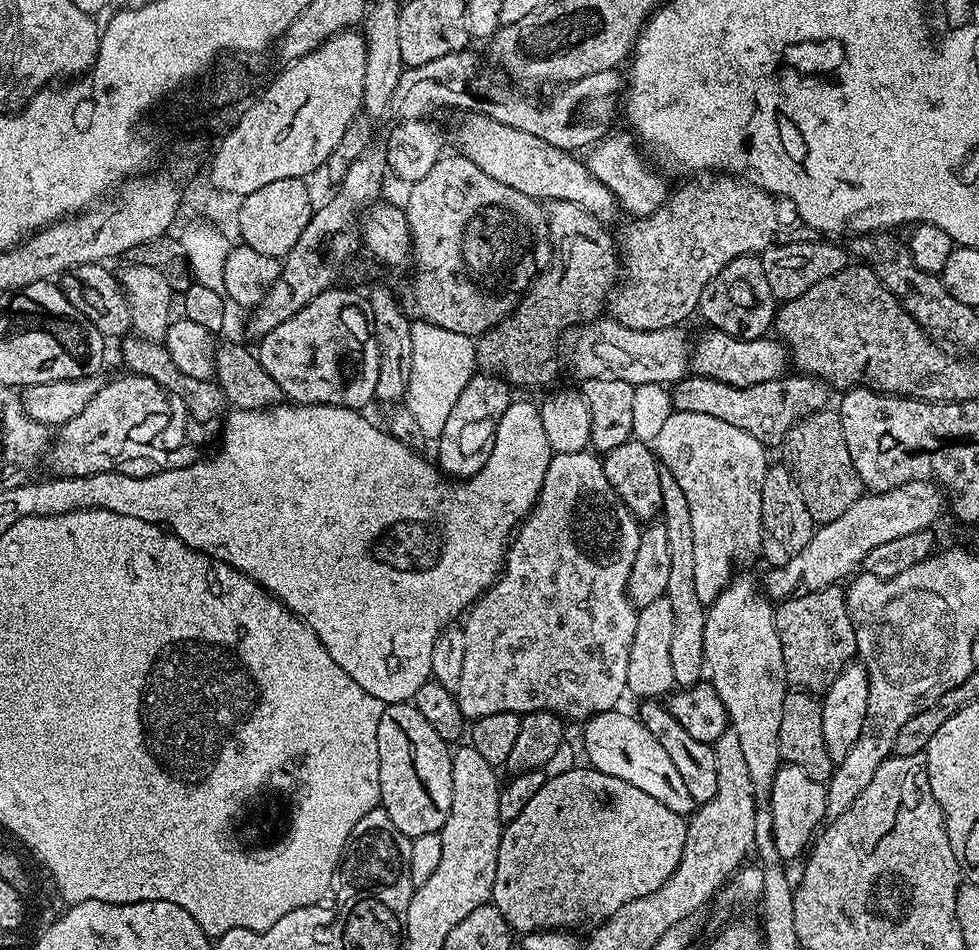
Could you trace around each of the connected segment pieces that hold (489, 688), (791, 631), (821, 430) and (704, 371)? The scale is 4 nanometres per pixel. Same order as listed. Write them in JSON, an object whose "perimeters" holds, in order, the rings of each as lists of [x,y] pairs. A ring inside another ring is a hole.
{"perimeters":[[[[585,450],[576,453],[555,453],[552,460],[546,466],[545,478],[542,482],[540,493],[536,498],[536,504],[532,511],[520,521],[510,543],[507,553],[504,558],[504,567],[500,570],[500,575],[489,588],[484,589],[484,593],[472,603],[472,607],[468,609],[466,615],[462,620],[462,629],[465,636],[465,653],[463,655],[463,667],[461,681],[454,691],[457,706],[460,707],[461,714],[469,721],[482,718],[486,714],[502,714],[503,712],[554,712],[561,718],[567,718],[569,721],[577,720],[583,722],[590,716],[597,716],[599,712],[610,712],[617,707],[616,704],[628,692],[628,683],[626,682],[626,662],[630,660],[630,642],[634,638],[634,626],[636,625],[637,609],[628,601],[628,579],[630,578],[630,566],[634,564],[634,554],[638,554],[638,538],[640,537],[641,525],[638,523],[636,517],[630,514],[630,510],[618,498],[618,494],[614,494],[614,490],[610,486],[610,482],[606,482],[606,470],[604,469],[603,459],[595,451]]],[[[840,586],[791,596],[775,605],[778,642],[782,642],[782,662],[793,689],[823,694],[857,655],[856,631],[848,613],[848,597]]],[[[821,410],[813,412],[811,416],[805,417],[804,420],[797,421],[784,435],[783,448],[783,463],[787,464],[789,470],[791,470],[794,482],[802,494],[802,502],[806,502],[806,510],[810,510],[810,518],[817,525],[834,522],[834,518],[846,514],[846,510],[850,510],[850,506],[854,506],[854,502],[859,496],[865,495],[866,489],[862,478],[858,478],[858,470],[854,470],[850,450],[846,450],[846,437],[842,435],[839,411]]],[[[705,331],[697,344],[695,341],[694,351],[690,356],[690,368],[695,375],[714,378],[730,386],[745,388],[758,386],[758,382],[770,382],[774,378],[785,375],[789,367],[789,351],[779,339],[744,340],[742,337],[731,336],[724,332]]]]}

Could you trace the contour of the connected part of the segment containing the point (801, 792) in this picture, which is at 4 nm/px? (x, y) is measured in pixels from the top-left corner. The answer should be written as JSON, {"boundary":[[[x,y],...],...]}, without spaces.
{"boundary":[[[784,764],[776,771],[772,783],[770,807],[770,841],[777,847],[778,854],[790,862],[795,856],[803,857],[809,851],[818,829],[825,823],[828,816],[828,790],[821,781],[810,778],[806,770],[798,770],[798,766],[793,764]]]}

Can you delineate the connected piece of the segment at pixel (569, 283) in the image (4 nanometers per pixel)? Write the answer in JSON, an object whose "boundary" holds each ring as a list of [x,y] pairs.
{"boundary":[[[561,200],[551,201],[547,205],[546,215],[548,217],[548,237],[552,243],[552,260],[547,268],[532,281],[532,287],[521,296],[514,309],[505,320],[499,320],[497,324],[483,336],[475,341],[476,345],[476,363],[485,373],[499,374],[509,385],[525,384],[526,387],[532,388],[535,384],[548,384],[552,380],[552,375],[556,372],[556,343],[561,343],[562,337],[569,330],[589,323],[601,315],[605,311],[606,301],[609,299],[610,293],[615,289],[618,283],[618,250],[614,245],[614,236],[607,232],[605,225],[597,220],[595,216],[591,216],[586,210],[582,210],[582,206],[578,206],[574,202],[562,202]]]}

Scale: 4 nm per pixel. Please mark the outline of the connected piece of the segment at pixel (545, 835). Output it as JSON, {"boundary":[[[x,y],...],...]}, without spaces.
{"boundary":[[[577,766],[566,770],[557,776],[549,776],[544,785],[522,806],[522,814],[518,818],[507,821],[503,825],[496,851],[496,864],[492,867],[492,887],[490,889],[490,903],[502,914],[508,927],[516,934],[530,932],[547,932],[549,930],[576,930],[579,924],[589,920],[590,925],[596,926],[606,921],[626,906],[628,902],[643,898],[646,894],[653,894],[672,874],[682,858],[683,846],[686,843],[687,823],[685,817],[679,816],[670,806],[662,806],[662,802],[650,798],[638,790],[638,786],[630,786],[630,782],[622,782],[622,778],[614,778],[610,774],[602,774],[602,770],[591,766]]]}

